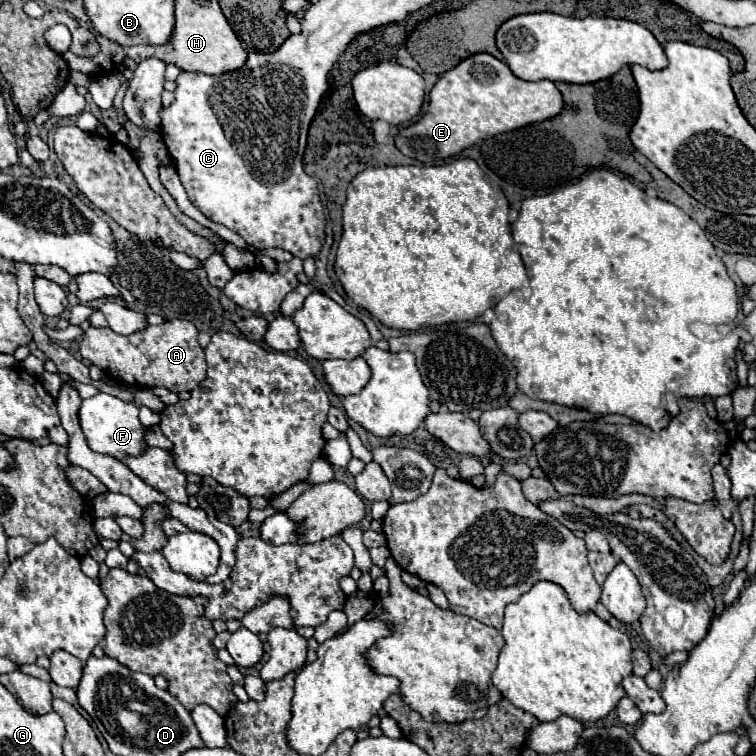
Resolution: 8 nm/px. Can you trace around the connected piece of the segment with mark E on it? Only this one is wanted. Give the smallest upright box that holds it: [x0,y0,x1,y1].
[395,53,563,163]

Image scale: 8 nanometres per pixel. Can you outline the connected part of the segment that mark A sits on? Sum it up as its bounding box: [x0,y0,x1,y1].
[79,319,207,393]

